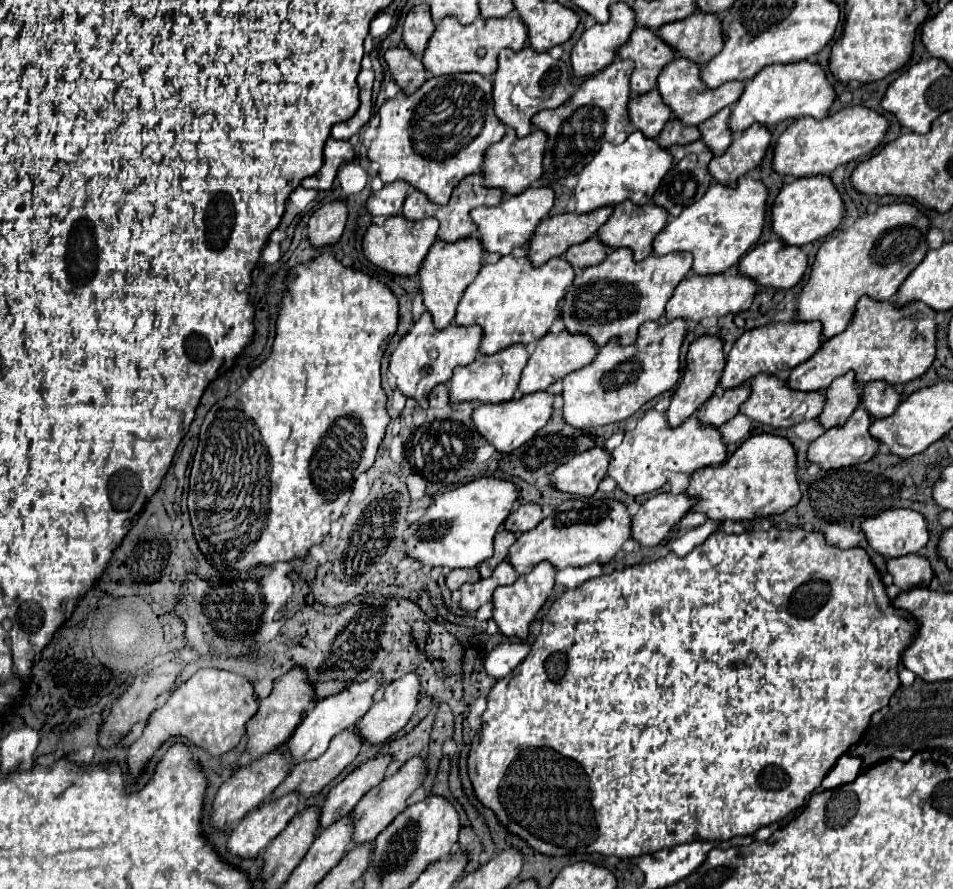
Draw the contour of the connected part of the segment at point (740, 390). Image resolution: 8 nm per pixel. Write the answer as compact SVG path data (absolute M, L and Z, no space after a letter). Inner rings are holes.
M748 384L726 390L722 394L714 394L708 402L704 402L704 406L700 408L700 414L696 412L696 418L704 426L720 428L724 422L728 422L730 418L734 418L738 414L740 404L746 402L748 396L750 396Z

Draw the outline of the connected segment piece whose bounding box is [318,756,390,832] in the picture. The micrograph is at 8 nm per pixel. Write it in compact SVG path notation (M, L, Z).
M378 756L378 758L368 760L366 764L358 766L340 784L336 784L328 792L324 804L320 806L320 828L318 828L318 832L326 830L328 826L338 822L340 818L348 816L352 812L352 808L356 806L356 802L368 790L372 790L374 786L378 786L382 782L388 764L390 764L390 758Z

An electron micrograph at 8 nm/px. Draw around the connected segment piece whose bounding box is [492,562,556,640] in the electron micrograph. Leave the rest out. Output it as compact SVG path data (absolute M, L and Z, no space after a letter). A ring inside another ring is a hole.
M540 562L538 566L534 566L532 572L528 574L522 574L516 578L514 584L508 584L508 586L500 586L498 590L494 590L494 598L492 598L492 604L494 604L494 612L492 612L492 620L496 622L498 630L504 634L504 636L514 636L518 640L526 640L528 638L528 628L530 628L530 622L536 618L538 610L542 608L542 604L546 602L546 598L550 596L552 592L552 586L554 586L554 566L546 564L546 562Z

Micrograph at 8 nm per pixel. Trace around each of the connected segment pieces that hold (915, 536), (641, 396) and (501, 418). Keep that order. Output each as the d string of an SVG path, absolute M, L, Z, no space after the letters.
M902 508L884 510L860 524L872 550L884 558L898 558L918 552L928 542L928 530L922 514Z
M644 322L638 330L638 338L630 346L618 346L610 340L598 350L598 356L584 368L568 374L562 380L566 424L584 430L598 428L612 422L630 418L648 400L672 390L680 378L680 346L686 336L686 322Z
M534 392L528 396L520 396L518 400L502 402L502 406L476 406L472 412L472 422L476 424L476 430L482 434L482 438L486 438L488 444L492 444L498 452L510 454L524 442L528 442L550 420L552 402L552 394Z

